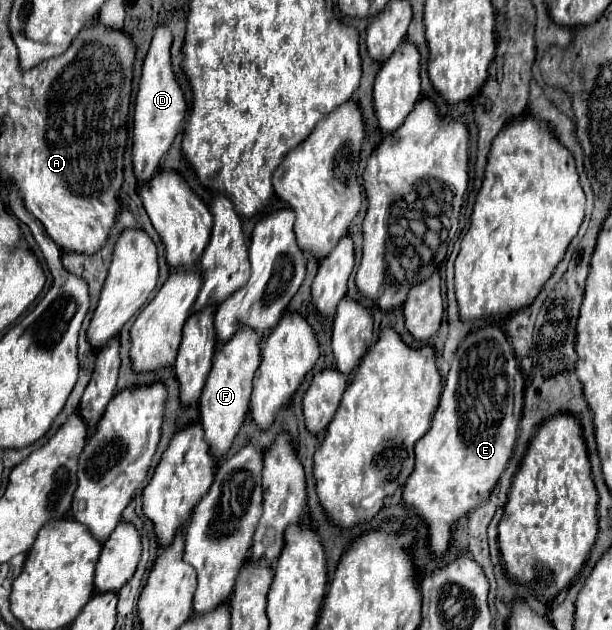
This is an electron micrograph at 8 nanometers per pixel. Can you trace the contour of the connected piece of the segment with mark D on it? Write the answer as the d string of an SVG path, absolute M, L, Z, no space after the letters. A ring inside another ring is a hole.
M158 24L154 28L152 44L146 52L146 60L142 64L142 78L136 96L136 110L134 110L134 172L138 182L150 180L158 166L168 152L170 144L174 142L178 128L186 116L186 94L182 84L178 82L174 68L172 68L172 30L168 24Z

